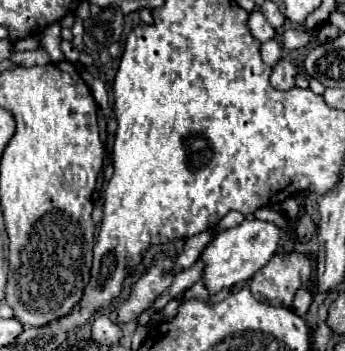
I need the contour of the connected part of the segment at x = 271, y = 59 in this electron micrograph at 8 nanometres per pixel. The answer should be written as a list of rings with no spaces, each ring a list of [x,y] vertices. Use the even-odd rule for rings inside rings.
[[[270,39],[270,41],[262,43],[260,55],[262,55],[262,61],[264,61],[266,65],[276,65],[276,63],[280,61],[280,57],[282,57],[282,53],[280,53],[280,43],[278,43],[276,39]]]

